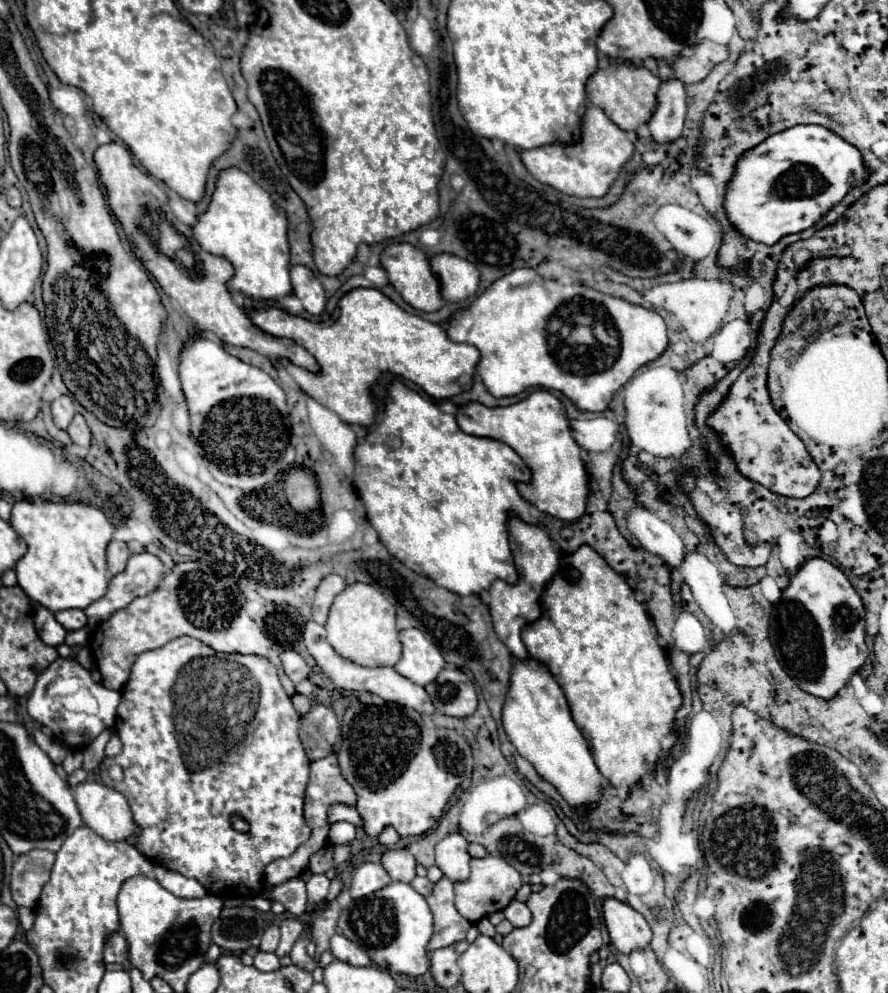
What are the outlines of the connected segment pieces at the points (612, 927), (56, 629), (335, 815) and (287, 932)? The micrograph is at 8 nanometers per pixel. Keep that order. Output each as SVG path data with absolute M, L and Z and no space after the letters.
M607 898L603 902L603 918L611 942L619 952L629 954L633 950L643 950L649 946L651 928L647 920L629 904L619 902L615 898Z
M39 606L39 610L35 612L35 628L37 628L41 640L49 646L59 646L65 642L67 630L55 620L53 612L47 610L45 606Z
M335 804L329 810L329 822L337 822L337 820L347 820L347 822L363 828L363 818L359 816L359 812L355 808L345 806L345 804Z
M289 918L281 924L281 942L279 942L279 948L275 950L275 954L281 958L281 956L287 956L295 944L295 940L301 936L303 932L303 924L297 920L297 918Z

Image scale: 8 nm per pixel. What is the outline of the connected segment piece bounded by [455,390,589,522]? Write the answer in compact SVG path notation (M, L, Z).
M535 390L525 400L511 406L487 408L479 402L467 402L459 406L457 424L463 432L473 436L487 436L511 446L519 458L531 470L531 480L517 484L519 494L541 512L547 512L561 520L577 520L585 512L587 502L587 470L581 458L581 450L571 436L567 416L561 402L547 390Z

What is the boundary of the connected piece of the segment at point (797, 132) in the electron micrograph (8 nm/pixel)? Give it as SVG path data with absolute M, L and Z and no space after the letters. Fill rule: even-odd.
M793 126L771 134L767 140L763 140L763 144L757 144L751 148L751 152L743 152L743 156L739 156L735 162L735 172L727 182L723 210L731 226L741 236L771 246L787 234L795 234L813 226L831 206L841 202L841 198L853 186L865 182L865 178L867 172L855 146L847 144L843 138L823 126Z

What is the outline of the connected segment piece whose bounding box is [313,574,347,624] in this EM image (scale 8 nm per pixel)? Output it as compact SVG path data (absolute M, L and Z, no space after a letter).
M331 574L331 576L327 576L327 578L321 580L321 584L317 588L315 602L313 602L313 620L317 624L325 624L327 614L329 614L329 608L331 608L335 596L339 592L343 592L345 586L347 586L345 580L341 576L335 576L335 574Z

